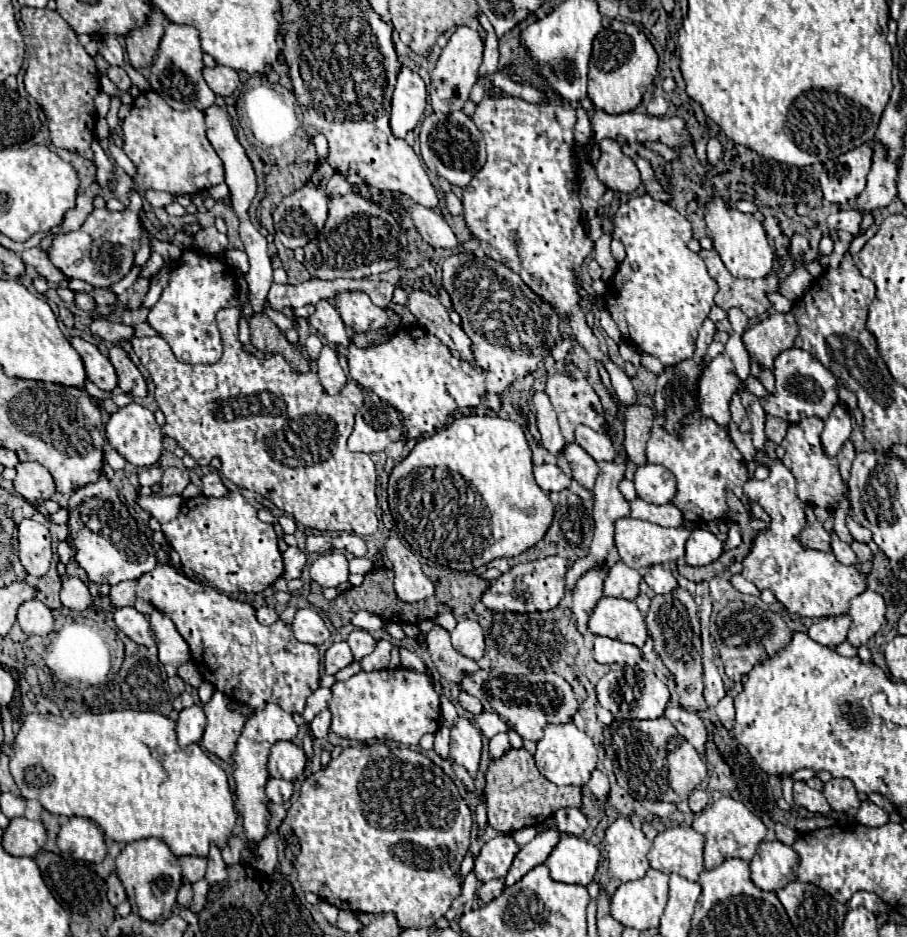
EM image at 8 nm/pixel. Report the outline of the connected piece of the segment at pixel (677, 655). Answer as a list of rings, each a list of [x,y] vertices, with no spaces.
[[[685,587],[673,589],[665,595],[665,605],[659,605],[659,611],[651,611],[645,617],[649,627],[649,635],[655,641],[655,651],[659,653],[665,667],[675,675],[679,703],[685,709],[703,711],[707,709],[703,699],[703,667],[701,667],[701,633],[699,633],[699,617],[693,595]]]

